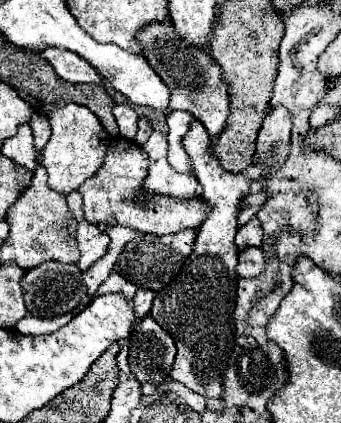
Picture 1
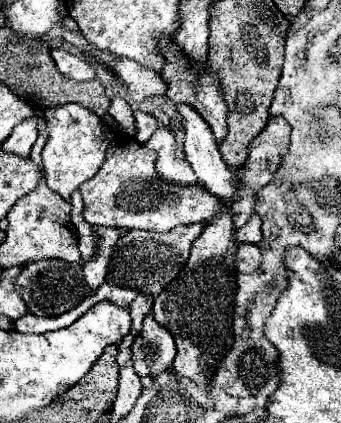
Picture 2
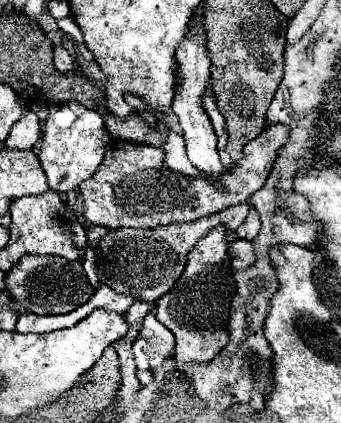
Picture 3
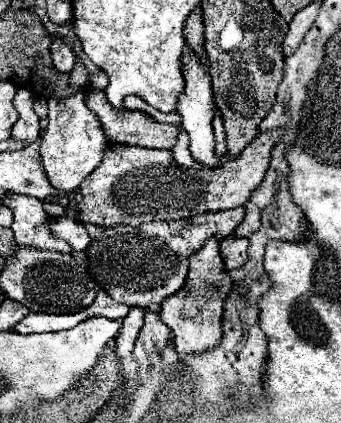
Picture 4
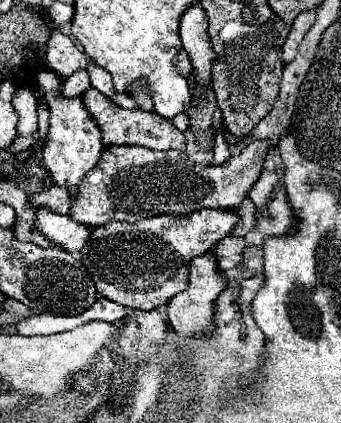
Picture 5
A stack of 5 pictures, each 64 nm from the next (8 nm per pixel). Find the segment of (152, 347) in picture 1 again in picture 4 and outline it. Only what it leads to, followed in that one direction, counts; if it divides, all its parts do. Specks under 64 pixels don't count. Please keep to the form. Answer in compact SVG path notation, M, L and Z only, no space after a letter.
M148 310L144 314L144 326L134 344L134 358L138 366L152 366L160 360L160 350L166 344L174 344L170 328L160 320L160 314Z

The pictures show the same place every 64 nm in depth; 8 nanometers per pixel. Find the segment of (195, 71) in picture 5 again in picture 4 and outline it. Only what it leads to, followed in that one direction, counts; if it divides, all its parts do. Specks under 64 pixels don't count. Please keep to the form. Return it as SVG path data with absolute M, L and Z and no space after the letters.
M194 10L188 20L184 22L184 38L186 38L186 46L192 48L196 52L196 56L206 56L204 50L204 22L198 10Z

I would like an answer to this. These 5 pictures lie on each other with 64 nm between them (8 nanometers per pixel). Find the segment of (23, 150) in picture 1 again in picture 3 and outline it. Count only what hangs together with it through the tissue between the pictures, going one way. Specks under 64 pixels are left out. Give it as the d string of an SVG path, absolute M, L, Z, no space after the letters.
M18 96L22 108L24 108L24 116L12 126L10 136L6 138L6 148L18 148L18 150L26 150L32 148L38 138L40 138L40 126L38 126L38 116L28 108L24 96Z

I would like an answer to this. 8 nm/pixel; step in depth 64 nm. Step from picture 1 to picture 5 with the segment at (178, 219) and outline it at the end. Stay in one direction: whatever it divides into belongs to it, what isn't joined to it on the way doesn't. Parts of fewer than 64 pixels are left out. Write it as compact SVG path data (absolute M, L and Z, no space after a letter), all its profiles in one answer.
M252 142L238 156L232 156L224 166L188 164L186 154L180 150L160 152L142 146L106 146L100 164L96 164L96 168L92 168L92 172L88 172L88 176L84 176L80 182L68 216L80 224L102 226L112 220L138 222L142 218L160 214L190 214L200 208L234 208L244 200L252 184L258 180L268 146L268 142Z

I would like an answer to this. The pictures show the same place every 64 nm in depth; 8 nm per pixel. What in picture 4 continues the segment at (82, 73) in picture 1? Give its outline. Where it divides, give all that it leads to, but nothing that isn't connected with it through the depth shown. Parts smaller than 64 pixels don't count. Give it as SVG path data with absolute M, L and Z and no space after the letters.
M60 36L54 38L54 42L50 46L50 54L52 54L52 64L58 72L72 72L72 68L76 64L76 54Z

